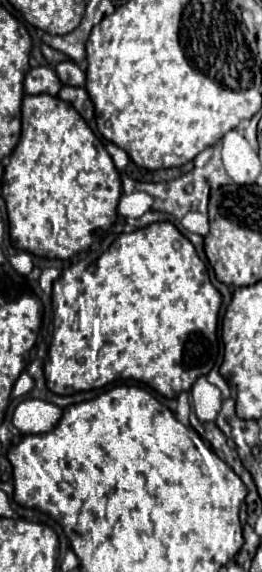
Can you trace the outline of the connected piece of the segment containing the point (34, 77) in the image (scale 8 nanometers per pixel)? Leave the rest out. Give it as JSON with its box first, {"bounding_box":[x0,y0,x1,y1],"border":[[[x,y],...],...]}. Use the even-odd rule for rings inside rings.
{"bounding_box":[25,67,61,95],"border":[[[35,67],[25,77],[25,93],[57,95],[59,89],[61,89],[61,81],[53,67]]]}

